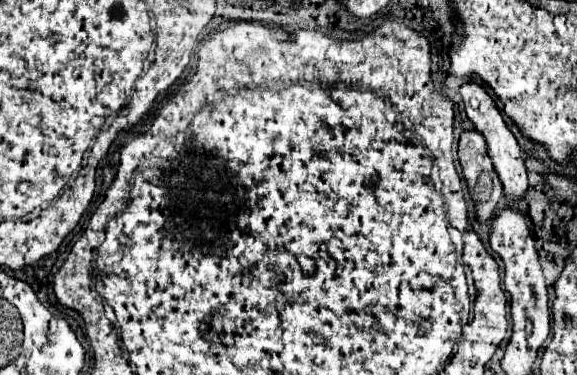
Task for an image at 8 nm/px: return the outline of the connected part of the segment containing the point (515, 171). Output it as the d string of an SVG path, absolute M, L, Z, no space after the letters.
M466 84L460 88L464 106L466 106L466 114L472 120L472 124L476 126L476 130L486 138L488 142L488 154L494 162L494 170L504 186L504 196L506 200L522 200L524 194L528 192L528 176L526 176L526 166L524 166L524 158L522 158L522 150L514 138L514 134L510 132L508 124L504 122L500 110L496 108L496 102L490 98L490 94L480 86L480 84Z

